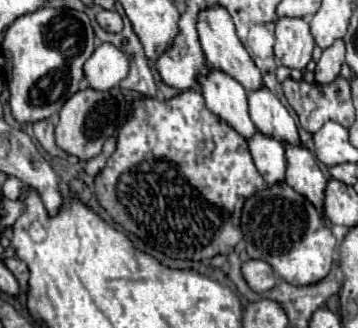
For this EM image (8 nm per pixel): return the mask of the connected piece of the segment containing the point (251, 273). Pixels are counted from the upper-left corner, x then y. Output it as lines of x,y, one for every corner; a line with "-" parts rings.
249,259
247,263
243,263
243,277
255,293
265,293
265,291
273,289
277,283
277,275
275,275
273,267
269,267
269,263
257,261
257,259

